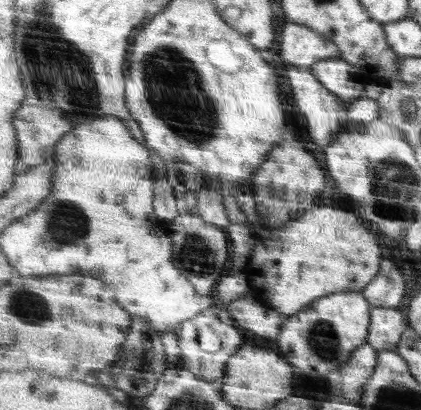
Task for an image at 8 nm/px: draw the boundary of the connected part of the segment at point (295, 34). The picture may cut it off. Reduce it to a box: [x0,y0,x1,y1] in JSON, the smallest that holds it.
[283,22,342,68]

